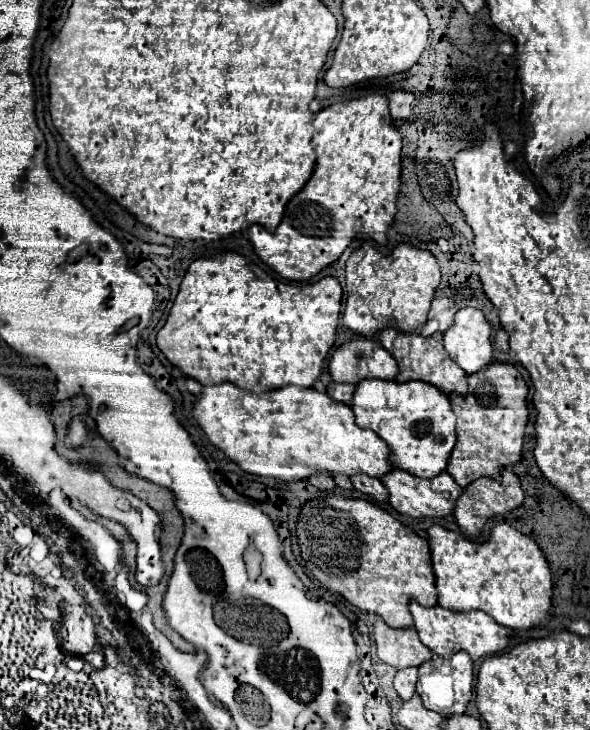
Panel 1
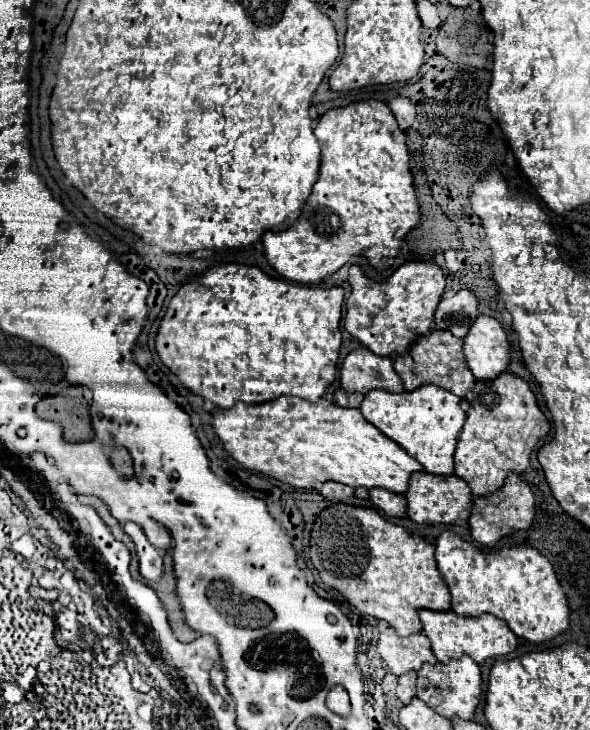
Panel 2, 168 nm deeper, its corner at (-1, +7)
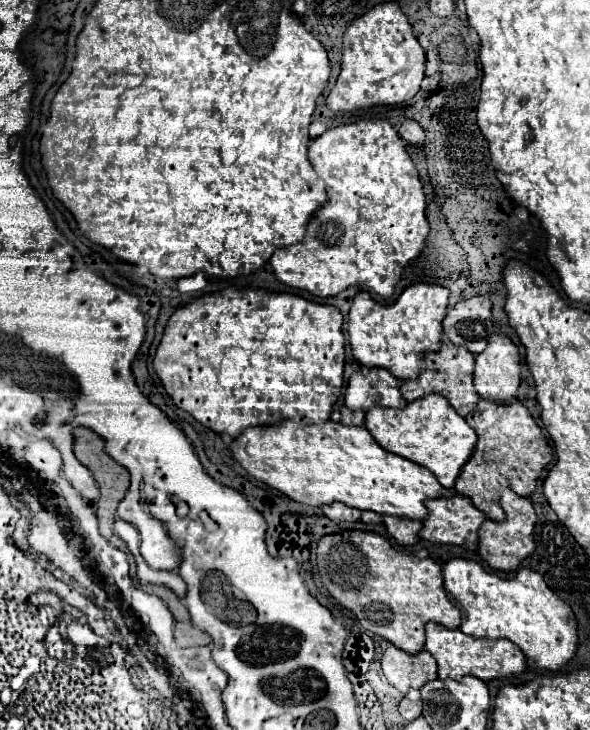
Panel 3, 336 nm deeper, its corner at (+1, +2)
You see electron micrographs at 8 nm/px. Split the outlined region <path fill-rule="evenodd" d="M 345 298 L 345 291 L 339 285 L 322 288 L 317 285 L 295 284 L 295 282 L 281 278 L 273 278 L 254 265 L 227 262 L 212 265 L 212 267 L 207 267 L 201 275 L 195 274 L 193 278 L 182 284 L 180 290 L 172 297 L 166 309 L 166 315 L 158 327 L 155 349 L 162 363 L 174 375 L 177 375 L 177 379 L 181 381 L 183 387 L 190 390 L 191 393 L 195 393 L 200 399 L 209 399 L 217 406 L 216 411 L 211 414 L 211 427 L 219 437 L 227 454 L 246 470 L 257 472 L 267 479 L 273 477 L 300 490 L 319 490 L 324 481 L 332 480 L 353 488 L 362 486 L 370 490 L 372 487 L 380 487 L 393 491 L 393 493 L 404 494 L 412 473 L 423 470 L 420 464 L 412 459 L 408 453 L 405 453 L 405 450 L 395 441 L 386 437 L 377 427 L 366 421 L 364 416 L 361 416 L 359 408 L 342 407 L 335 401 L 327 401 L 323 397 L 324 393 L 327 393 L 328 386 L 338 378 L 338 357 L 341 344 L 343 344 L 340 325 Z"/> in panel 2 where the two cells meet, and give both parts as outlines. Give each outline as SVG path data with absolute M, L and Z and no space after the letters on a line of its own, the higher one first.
M222 263L207 267L199 275L195 274L193 278L182 284L180 290L175 293L158 327L156 335L155 349L167 369L170 369L177 379L181 381L183 387L195 393L200 399L209 399L217 408L227 409L233 407L235 403L244 401L248 404L264 403L277 399L282 395L294 395L309 401L316 402L327 393L328 386L338 378L338 357L343 344L340 325L344 312L345 291L339 285L329 288L322 288L317 285L295 284L273 278L267 275L262 269L254 265L239 265L239 263Z
M282 395L264 403L235 403L227 409L216 408L211 414L211 427L227 454L246 470L257 472L267 479L273 477L297 489L319 490L324 481L339 481L344 485L371 489L380 487L404 494L412 473L422 471L420 464L405 453L395 441L386 437L361 416L359 408L342 407L324 397L316 402L294 395Z

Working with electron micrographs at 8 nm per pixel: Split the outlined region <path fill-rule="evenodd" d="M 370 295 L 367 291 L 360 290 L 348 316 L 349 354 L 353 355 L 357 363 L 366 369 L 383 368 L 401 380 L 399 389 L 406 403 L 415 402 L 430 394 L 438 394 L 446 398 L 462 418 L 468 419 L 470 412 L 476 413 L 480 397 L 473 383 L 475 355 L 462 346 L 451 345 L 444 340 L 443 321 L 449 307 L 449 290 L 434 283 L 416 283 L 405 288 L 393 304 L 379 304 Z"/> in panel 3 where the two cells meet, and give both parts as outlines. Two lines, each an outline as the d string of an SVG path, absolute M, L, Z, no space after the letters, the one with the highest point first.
M416 283L401 292L393 304L379 304L360 290L348 316L348 348L361 367L383 368L401 381L417 379L425 371L424 356L442 349L443 321L449 307L449 290L434 283Z
M445 341L440 351L427 353L424 360L425 371L419 378L401 381L399 389L406 403L415 402L430 394L438 394L446 398L446 401L462 418L468 419L470 412L476 413L480 397L473 383L475 355L462 346L451 345Z

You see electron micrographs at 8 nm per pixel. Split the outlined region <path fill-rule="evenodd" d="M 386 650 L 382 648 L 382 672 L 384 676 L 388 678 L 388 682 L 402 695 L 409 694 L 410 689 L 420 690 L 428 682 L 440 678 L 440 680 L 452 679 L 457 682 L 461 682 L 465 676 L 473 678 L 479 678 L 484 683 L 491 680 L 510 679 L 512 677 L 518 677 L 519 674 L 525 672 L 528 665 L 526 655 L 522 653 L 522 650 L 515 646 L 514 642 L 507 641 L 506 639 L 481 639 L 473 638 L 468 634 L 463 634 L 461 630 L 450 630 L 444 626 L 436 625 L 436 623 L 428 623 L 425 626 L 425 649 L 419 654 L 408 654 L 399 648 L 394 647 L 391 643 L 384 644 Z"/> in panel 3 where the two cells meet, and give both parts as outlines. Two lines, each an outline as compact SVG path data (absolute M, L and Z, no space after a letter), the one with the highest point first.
M436 623L425 626L425 650L436 660L440 680L452 679L461 682L465 676L479 678L484 683L491 680L510 679L525 672L528 665L526 655L506 639L481 639L463 634L461 630L450 630Z
M391 643L382 648L382 672L388 682L402 695L410 689L420 690L428 682L438 678L436 660L425 649L419 654L408 654Z

